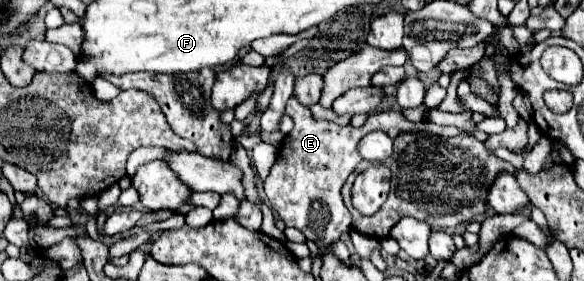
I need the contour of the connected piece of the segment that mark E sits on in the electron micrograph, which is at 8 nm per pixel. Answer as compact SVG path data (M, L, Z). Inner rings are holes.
M294 97L288 99L286 113L294 119L294 129L282 141L278 159L272 165L268 177L264 179L264 191L266 191L266 197L270 201L270 207L278 213L278 217L286 223L286 227L300 229L306 235L306 239L314 241L320 249L326 249L330 243L338 241L344 231L352 229L352 217L342 201L340 189L360 161L360 155L356 151L356 143L366 133L376 131L376 129L388 129L388 135L394 137L394 135L406 133L406 131L412 131L412 133L426 131L430 135L440 135L440 137L474 135L481 142L484 142L489 136L481 131L468 133L468 131L462 131L462 129L452 127L452 125L450 127L434 125L430 121L408 123L408 119L398 111L374 113L358 129L338 127L334 123L316 123L314 119L310 119L308 107L300 105Z

